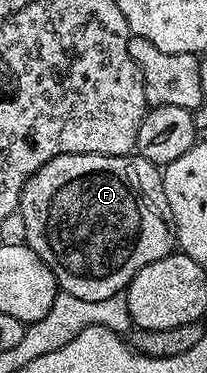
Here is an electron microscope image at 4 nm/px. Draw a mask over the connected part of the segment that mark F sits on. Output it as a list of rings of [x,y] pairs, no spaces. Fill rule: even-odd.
[[[62,152],[54,156],[24,183],[18,215],[23,216],[26,244],[51,267],[56,285],[73,294],[73,298],[85,298],[85,302],[101,302],[120,295],[137,270],[172,255],[177,244],[160,165],[138,154],[106,156]]]

